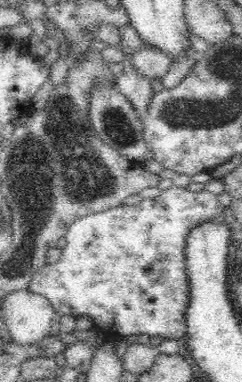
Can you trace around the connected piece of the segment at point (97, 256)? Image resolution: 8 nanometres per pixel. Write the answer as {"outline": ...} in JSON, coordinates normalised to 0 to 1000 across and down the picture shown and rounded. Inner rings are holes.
{"outline":[[[711,484],[640,521],[587,521],[566,537],[496,534],[430,555],[331,565],[277,605],[273,644],[240,683],[165,696],[112,757],[190,777],[240,825],[306,832],[355,827],[388,856],[426,864],[450,885],[603,874],[744,895],[769,874],[769,812],[785,780],[760,673],[773,626],[822,589],[926,571],[930,545],[901,526],[901,510]]]}

